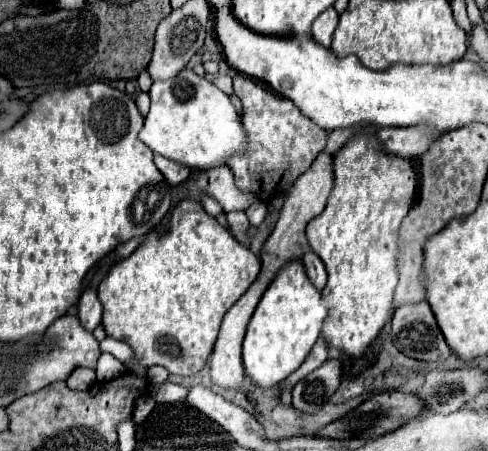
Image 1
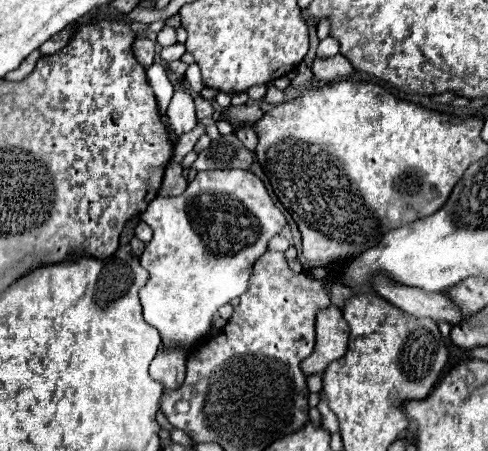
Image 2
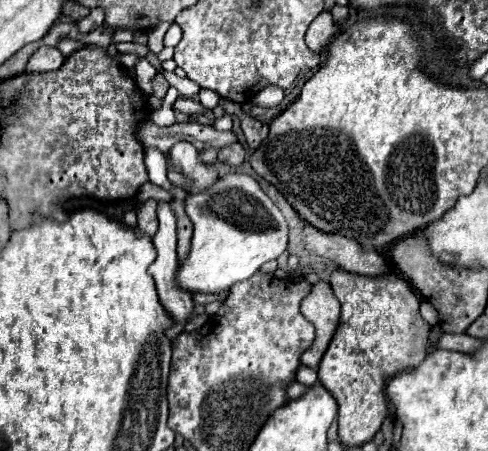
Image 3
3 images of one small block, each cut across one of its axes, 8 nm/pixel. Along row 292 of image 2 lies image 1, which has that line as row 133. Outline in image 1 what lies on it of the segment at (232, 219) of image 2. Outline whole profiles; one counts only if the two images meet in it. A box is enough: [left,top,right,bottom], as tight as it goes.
[140,68,246,170]

